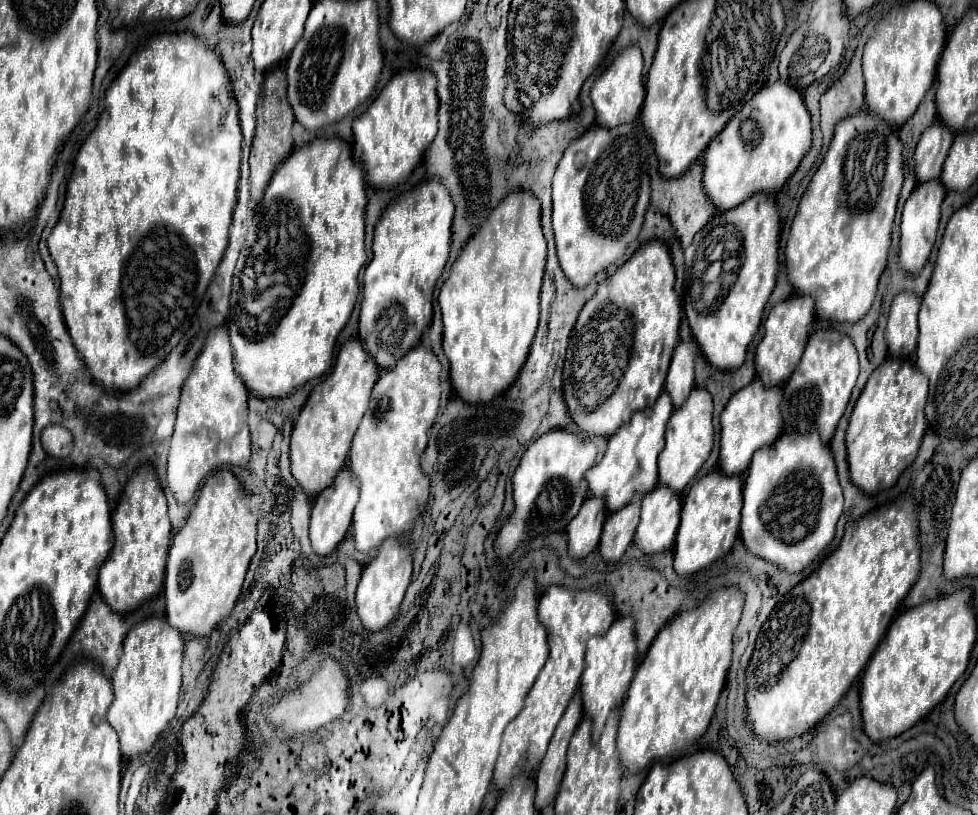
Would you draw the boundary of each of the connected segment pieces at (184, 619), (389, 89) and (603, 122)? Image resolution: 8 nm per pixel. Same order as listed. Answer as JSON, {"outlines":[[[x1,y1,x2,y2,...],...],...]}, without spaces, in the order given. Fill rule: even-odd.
{"outlines":[[[219,471,205,481,185,527,175,535,173,545,169,549,167,573,165,573,165,599,167,599,167,621,171,623,171,627,179,629,183,635,207,637,223,619,231,615,235,601,239,599,249,561,257,549,255,539,257,539,257,523,261,517,263,517,261,497,247,495,239,479,231,471]],[[405,69,391,77,373,105,353,121,353,157,363,169,365,179,375,189,391,189,409,179,421,161,427,145,437,133,437,79,431,71]],[[629,47,615,57,611,67,595,81,591,89,591,101,595,107,595,123,601,127,617,127,623,123,633,123,641,111,645,99,643,87,643,57,639,47]]]}

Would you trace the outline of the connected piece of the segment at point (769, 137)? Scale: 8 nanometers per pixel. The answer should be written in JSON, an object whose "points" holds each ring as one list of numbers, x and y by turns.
{"points":[[785,81,763,87,753,95,747,113,739,113,713,137,703,157,703,189,719,211,741,205,755,193,777,193,797,171,811,147,811,115,799,91]]}

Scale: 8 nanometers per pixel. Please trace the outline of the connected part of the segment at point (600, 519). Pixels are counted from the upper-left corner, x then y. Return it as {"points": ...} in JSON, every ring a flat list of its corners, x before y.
{"points":[[589,497,575,519,567,525,567,539,569,539,569,555,573,559,587,557,599,543,599,535,603,523,607,519,607,511,603,507,603,499]]}

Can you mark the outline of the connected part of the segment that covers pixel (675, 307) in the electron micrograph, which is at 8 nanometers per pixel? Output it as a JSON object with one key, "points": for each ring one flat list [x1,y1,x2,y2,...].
{"points":[[647,241,611,277,599,283,597,293,581,309,569,337,569,349,563,367,563,397,571,419,585,433,611,437,619,425,625,425,631,419,631,413,653,405,663,391,669,361,675,345,679,343,681,307,673,285,675,269,669,249,661,241]]}

